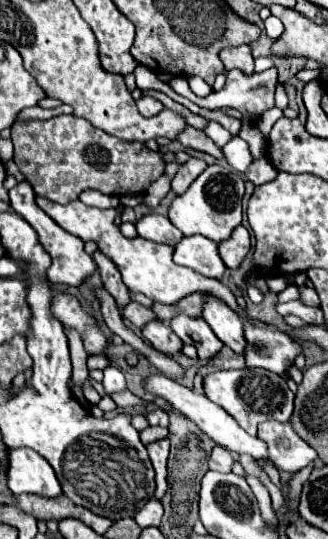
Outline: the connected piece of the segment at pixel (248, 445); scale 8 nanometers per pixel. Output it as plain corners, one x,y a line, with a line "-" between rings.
149,374
145,380
143,380
143,388
159,398
165,398
175,410
179,410
183,416
187,416
191,422
195,422
205,434
209,434
219,446
225,446
229,448
231,452
237,452
237,454
251,454
255,460
259,458
267,458
267,446
259,440
259,438
253,438
249,436
245,430
241,430
241,426
233,420
233,416
229,416
221,406
215,406
207,396
203,394
197,394
193,392
191,388
163,376
163,374

